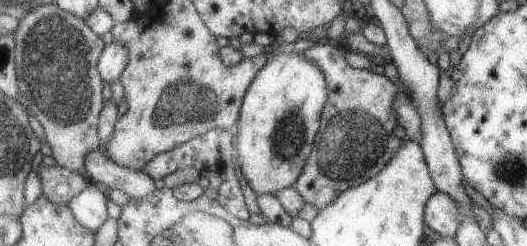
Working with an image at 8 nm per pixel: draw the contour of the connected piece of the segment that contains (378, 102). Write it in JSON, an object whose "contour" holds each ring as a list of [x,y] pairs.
{"contour":[[[321,41],[299,54],[310,62],[316,62],[328,90],[312,151],[293,185],[305,204],[320,210],[344,190],[372,178],[392,158],[394,150],[402,146],[403,140],[396,138],[392,132],[397,125],[392,98],[400,87],[382,74],[348,66],[343,49],[337,43]]]}

